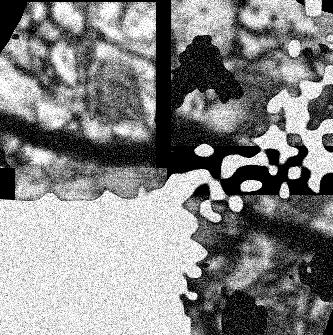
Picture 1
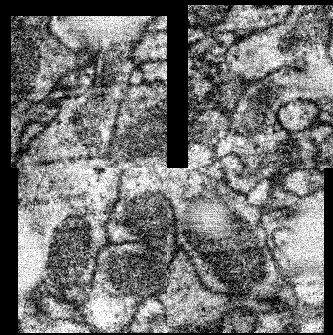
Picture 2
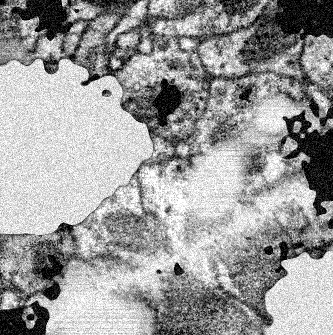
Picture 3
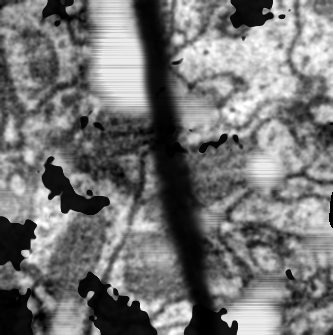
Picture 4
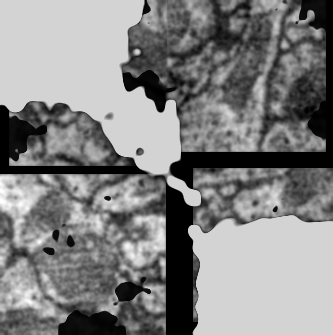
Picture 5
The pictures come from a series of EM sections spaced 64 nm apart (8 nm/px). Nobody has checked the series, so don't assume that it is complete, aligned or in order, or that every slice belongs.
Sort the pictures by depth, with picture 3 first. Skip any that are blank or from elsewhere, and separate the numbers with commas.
3, 5, 2, 1, 4

